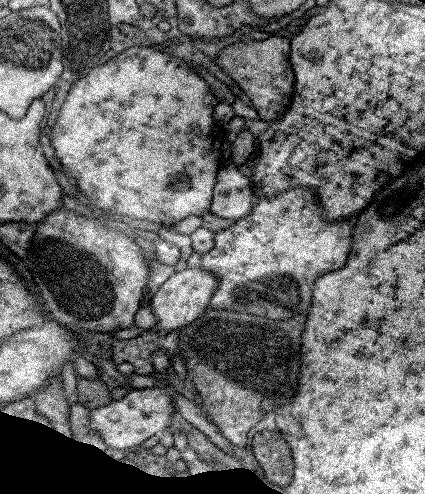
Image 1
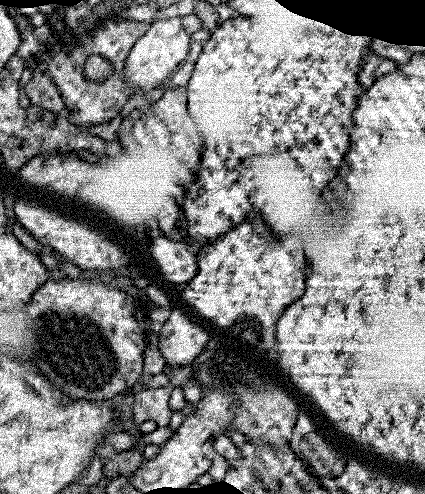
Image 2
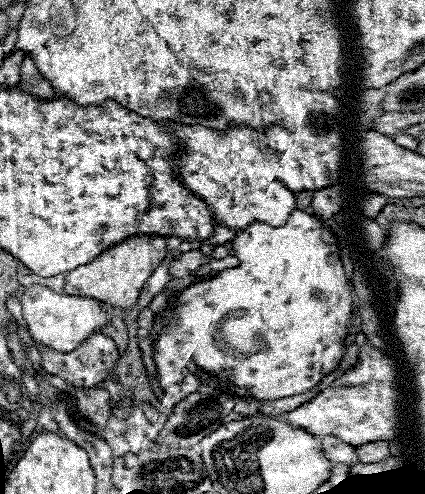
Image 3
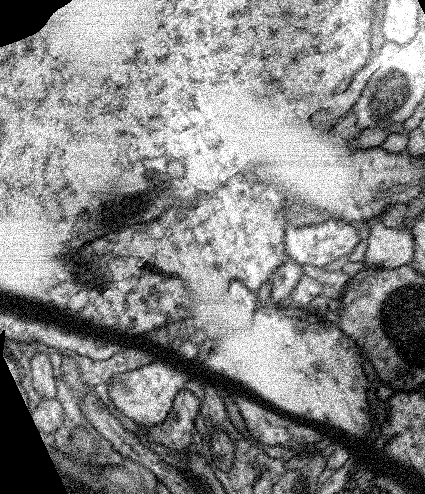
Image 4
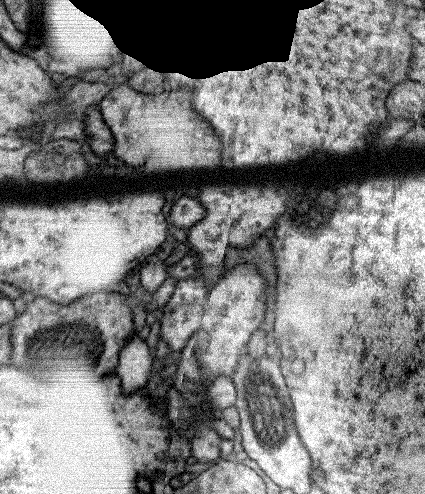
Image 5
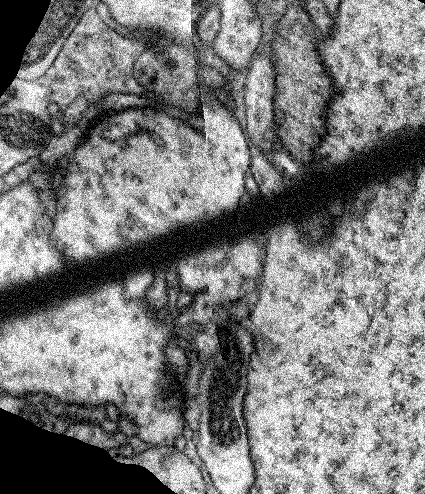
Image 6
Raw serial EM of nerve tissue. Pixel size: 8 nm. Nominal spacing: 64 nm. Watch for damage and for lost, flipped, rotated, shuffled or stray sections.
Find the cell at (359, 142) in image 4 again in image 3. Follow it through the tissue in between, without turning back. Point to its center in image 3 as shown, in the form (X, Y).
(390, 123)

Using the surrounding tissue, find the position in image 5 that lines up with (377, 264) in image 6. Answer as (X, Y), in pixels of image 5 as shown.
(378, 232)

